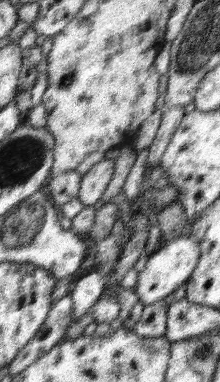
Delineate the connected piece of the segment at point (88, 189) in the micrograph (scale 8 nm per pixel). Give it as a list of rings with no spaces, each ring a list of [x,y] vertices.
[[[107,158],[84,174],[80,199],[87,205],[97,204],[102,200],[115,176],[115,159]]]

